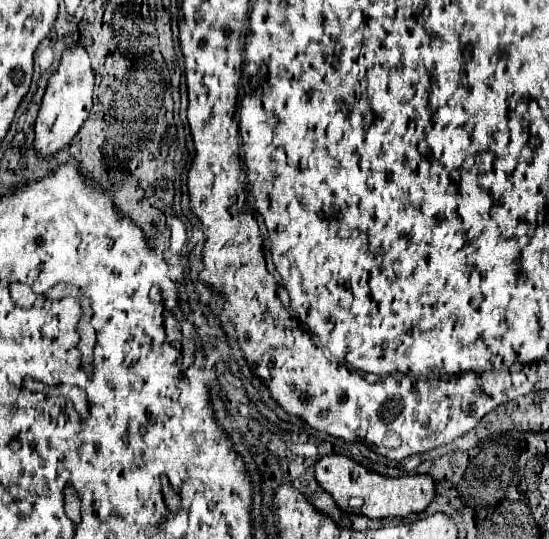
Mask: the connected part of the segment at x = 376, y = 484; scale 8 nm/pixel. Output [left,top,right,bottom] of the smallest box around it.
[315,455,435,519]

